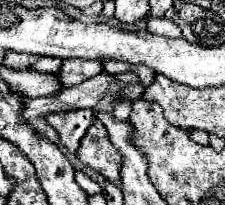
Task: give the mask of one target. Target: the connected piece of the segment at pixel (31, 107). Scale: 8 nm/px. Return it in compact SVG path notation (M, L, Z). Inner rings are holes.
M106 72L88 78L86 82L78 86L64 88L56 94L34 98L34 100L24 100L22 104L22 120L30 120L36 116L48 116L52 112L70 112L70 110L84 110L84 108L94 108L96 102L104 96L106 88L110 84L110 76Z

